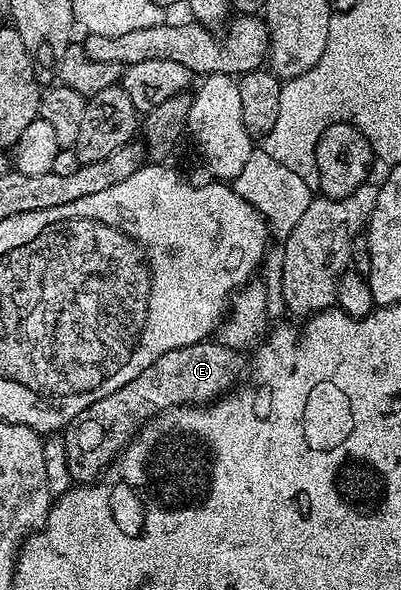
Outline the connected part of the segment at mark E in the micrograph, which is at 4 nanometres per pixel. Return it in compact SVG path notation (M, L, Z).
M212 341L186 344L186 348L174 348L174 352L158 356L158 360L154 360L150 368L138 372L130 384L122 384L118 392L110 392L110 396L94 400L90 408L74 416L74 420L62 431L66 444L66 464L73 483L91 484L97 481L128 447L140 427L155 414L175 406L199 406L215 402L241 381L245 355L227 341Z

